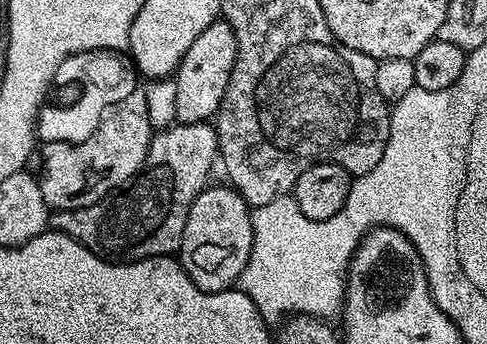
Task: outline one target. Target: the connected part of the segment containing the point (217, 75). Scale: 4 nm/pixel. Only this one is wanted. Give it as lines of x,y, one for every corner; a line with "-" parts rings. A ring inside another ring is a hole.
215,21
188,45
188,53
178,62
173,76
176,85
175,120
179,123
204,123
218,114
224,93
228,89
228,77
232,77
232,65
236,61
236,37
225,21

